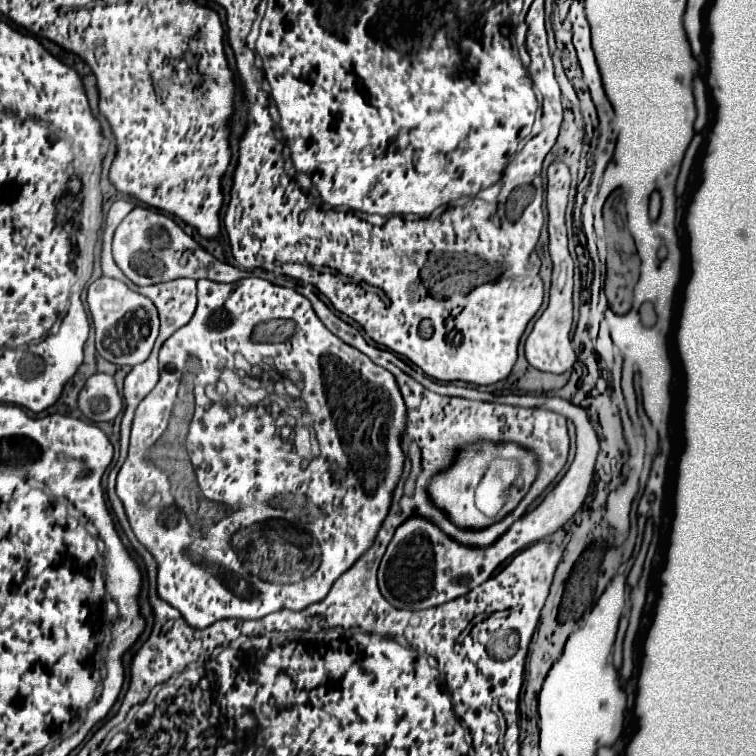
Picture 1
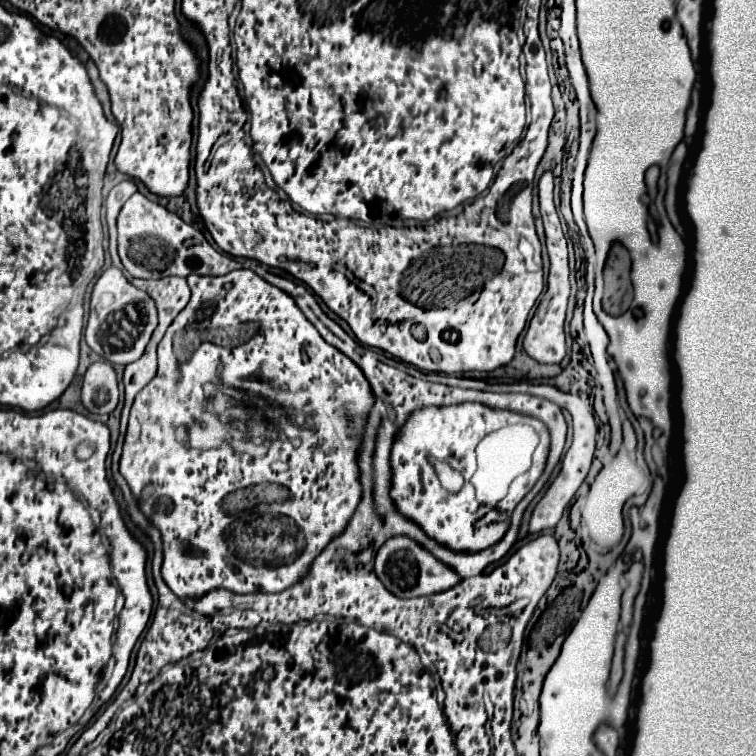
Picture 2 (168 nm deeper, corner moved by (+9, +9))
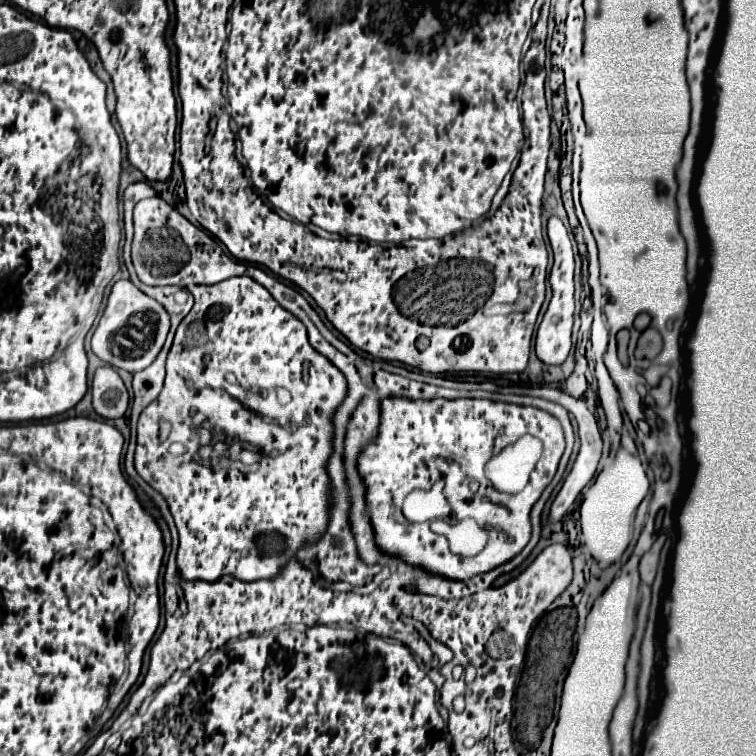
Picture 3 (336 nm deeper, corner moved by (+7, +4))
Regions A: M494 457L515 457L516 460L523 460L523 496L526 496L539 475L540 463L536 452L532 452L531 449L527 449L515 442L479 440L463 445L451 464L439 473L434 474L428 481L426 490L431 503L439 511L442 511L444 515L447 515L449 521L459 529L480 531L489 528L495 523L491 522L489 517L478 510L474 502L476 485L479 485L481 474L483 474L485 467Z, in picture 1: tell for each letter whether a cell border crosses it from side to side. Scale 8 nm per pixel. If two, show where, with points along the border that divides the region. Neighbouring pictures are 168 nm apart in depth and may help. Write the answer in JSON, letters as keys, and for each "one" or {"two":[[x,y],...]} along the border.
{"A":"one"}

